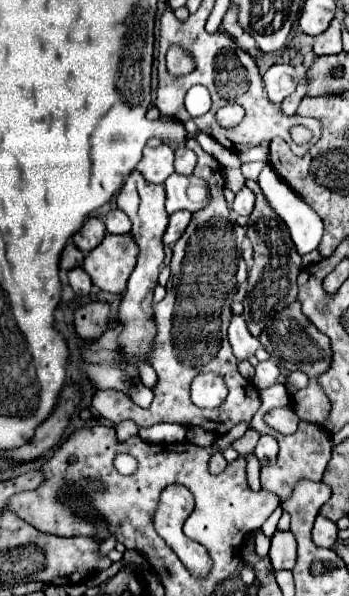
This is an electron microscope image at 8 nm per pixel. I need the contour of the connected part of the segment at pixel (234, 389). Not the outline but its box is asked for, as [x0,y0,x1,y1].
[93,139,261,435]

